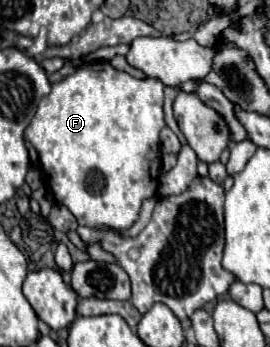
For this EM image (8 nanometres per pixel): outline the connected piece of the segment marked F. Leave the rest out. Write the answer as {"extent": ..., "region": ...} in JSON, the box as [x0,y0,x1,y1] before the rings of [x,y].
{"extent":[25,62,165,230],"region":[[[91,62],[77,68],[63,82],[53,84],[51,92],[39,102],[37,112],[25,130],[25,138],[39,152],[41,166],[45,158],[43,174],[55,202],[65,204],[79,224],[127,230],[137,220],[141,202],[155,196],[161,170],[159,132],[165,126],[163,90],[165,86],[159,80],[137,80],[127,72],[115,70],[109,62]]]}

